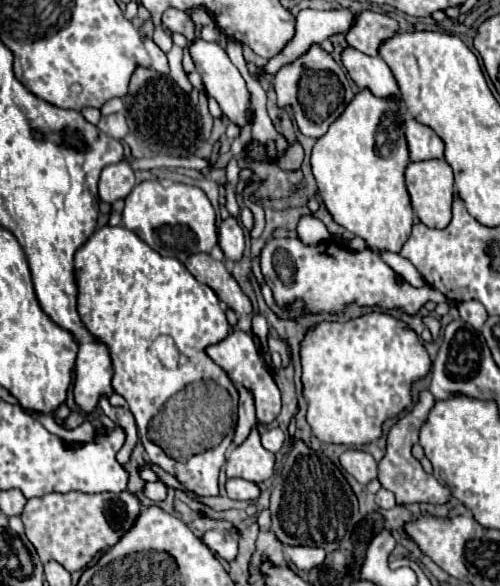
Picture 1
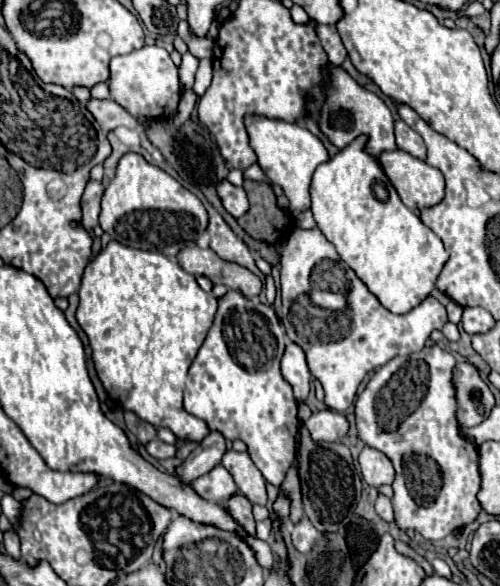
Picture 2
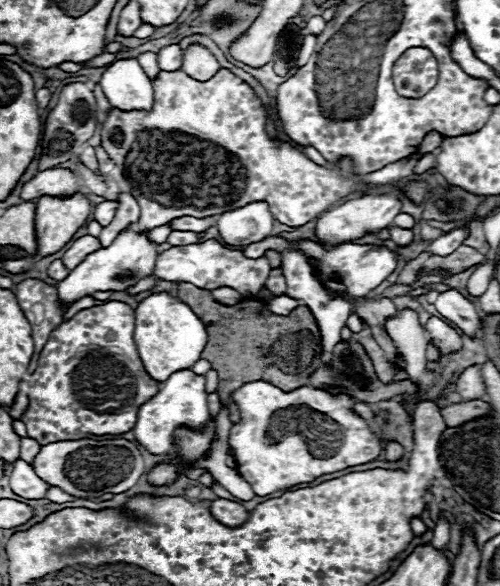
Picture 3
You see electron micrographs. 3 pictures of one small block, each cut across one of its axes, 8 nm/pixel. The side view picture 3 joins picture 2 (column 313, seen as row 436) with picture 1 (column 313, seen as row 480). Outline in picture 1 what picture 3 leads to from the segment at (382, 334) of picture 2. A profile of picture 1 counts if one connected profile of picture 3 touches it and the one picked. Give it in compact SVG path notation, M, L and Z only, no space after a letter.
M270 238L270 240L266 240L266 244L260 252L260 268L266 278L266 284L272 288L274 298L280 306L300 298L300 300L304 300L306 310L310 310L310 312L342 312L342 308L346 304L358 302L360 306L388 306L388 308L400 308L408 314L416 314L428 300L432 300L436 304L446 302L446 296L428 284L422 288L414 288L404 280L398 282L398 274L388 264L384 264L384 260L376 252L372 252L372 250L352 252L332 240L320 242L318 246L304 246L298 238Z

